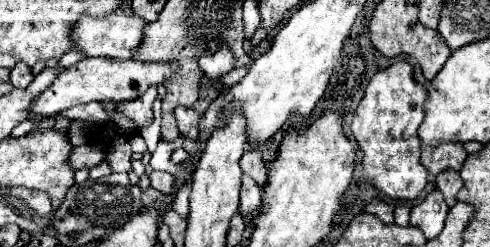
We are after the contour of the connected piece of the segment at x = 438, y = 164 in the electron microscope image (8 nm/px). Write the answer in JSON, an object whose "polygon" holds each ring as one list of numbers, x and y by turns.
{"polygon":[[460,142,440,144,438,148,422,146,422,166,432,174,438,176,444,170,460,170,466,160,466,150]]}

